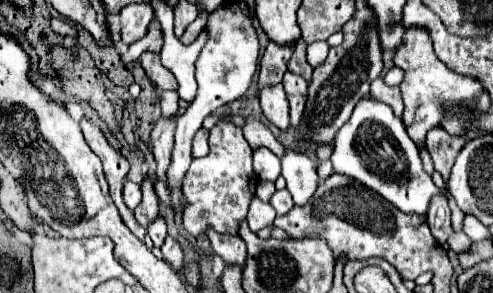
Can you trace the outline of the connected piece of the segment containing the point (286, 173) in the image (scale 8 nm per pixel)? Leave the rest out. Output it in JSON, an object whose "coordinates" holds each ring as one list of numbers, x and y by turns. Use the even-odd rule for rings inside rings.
{"coordinates":[[286,147,286,153,282,157,282,177,286,179,286,189,290,191,294,203,298,207,308,205,318,187,314,159,302,149]]}

